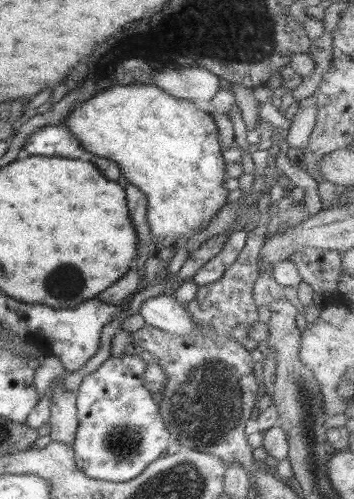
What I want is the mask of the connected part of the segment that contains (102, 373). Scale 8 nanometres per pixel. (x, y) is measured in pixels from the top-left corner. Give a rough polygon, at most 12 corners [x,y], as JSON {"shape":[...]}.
{"shape":[[134,351],[76,393],[74,463],[135,478],[171,436]]}

